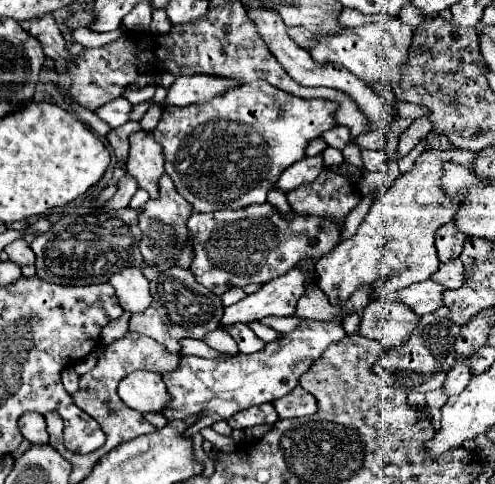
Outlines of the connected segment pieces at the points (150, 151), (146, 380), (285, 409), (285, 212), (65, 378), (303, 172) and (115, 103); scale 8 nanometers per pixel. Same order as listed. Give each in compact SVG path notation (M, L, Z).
M152 132L130 134L130 156L126 170L138 180L150 198L158 198L158 180L164 176L162 146L152 138Z
M130 372L118 384L118 396L126 406L138 412L160 412L168 402L168 392L162 376L156 372Z
M296 386L284 398L278 398L274 402L274 408L280 418L310 416L316 412L316 398L310 392L306 392L302 386Z
M270 190L270 192L268 192L268 202L272 202L272 206L282 214L282 218L290 218L290 216L292 216L292 206L288 204L286 196L282 196L280 192Z
M74 368L64 370L64 374L62 374L62 384L64 384L64 388L68 390L68 394L74 394L74 392L78 390L78 380L80 380L80 376L74 372Z
M320 154L318 156L312 156L312 158L302 158L300 162L288 166L280 174L280 178L274 184L274 188L280 190L282 194L288 194L292 190L298 190L304 184L314 182L316 176L322 172L322 168L324 168L324 160L320 158Z
M116 98L108 104L104 104L98 110L98 116L110 124L110 128L118 128L122 124L126 124L130 120L130 112L132 112L132 104L126 98Z

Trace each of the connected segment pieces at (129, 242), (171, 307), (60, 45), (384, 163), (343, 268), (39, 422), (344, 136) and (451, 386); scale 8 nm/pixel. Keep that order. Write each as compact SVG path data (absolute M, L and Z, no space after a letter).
M80 206L76 212L62 216L50 232L38 234L32 242L32 250L36 248L36 276L60 286L88 286L108 282L122 266L140 266L138 214L140 210L130 206L124 210Z
M174 266L172 270L162 272L158 280L152 282L150 294L152 304L144 312L132 314L128 330L154 338L172 354L180 354L180 336L192 336L202 340L208 330L216 330L220 326L220 314L224 310L220 296L200 286L190 270Z
M48 14L40 20L30 20L30 22L22 22L22 28L32 34L44 48L44 54L50 56L56 64L58 74L68 74L68 66L72 64L72 54L66 48L66 42L62 38L62 32L58 30L54 18Z
M362 150L362 160L364 160L366 170L370 170L370 172L388 170L388 156L382 150Z
M426 150L414 168L400 176L382 196L374 200L358 232L334 246L332 252L316 262L316 276L320 290L328 296L332 306L342 306L360 286L372 286L372 300L398 300L398 290L414 282L428 280L440 266L436 246L436 230L450 222L456 212L458 198L448 198L440 186L442 162L452 160L472 168L474 152L470 150Z
M24 414L20 418L20 432L30 444L48 444L48 432L42 414Z
M334 126L334 130L328 130L322 134L322 138L326 140L328 146L334 146L334 148L344 148L348 142L350 142L350 128L348 126Z
M458 358L456 364L452 366L452 370L448 372L448 378L444 382L444 388L446 392L452 396L452 394L458 394L460 390L466 388L466 384L470 382L472 378L472 370L470 370L470 358Z

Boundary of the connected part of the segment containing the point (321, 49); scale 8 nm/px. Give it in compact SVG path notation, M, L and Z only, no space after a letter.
M400 18L392 20L392 28L380 24L364 24L358 28L342 28L338 34L316 34L316 44L310 48L310 56L324 64L334 62L346 66L352 74L362 78L366 84L382 80L392 84L400 78L400 66L408 58L408 48L412 42L414 30L402 24Z

